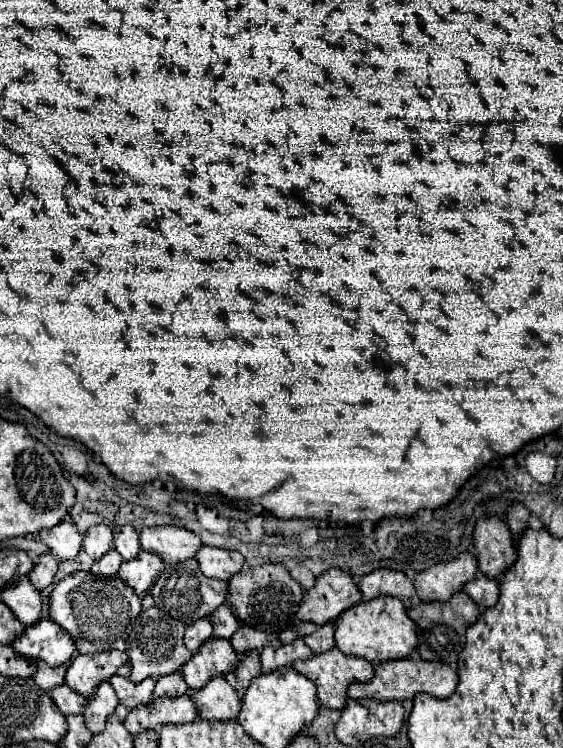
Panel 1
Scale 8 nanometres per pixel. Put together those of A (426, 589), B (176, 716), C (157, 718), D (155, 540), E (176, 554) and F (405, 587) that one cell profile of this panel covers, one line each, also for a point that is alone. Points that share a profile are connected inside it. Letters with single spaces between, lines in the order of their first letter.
A
B C
D E
F

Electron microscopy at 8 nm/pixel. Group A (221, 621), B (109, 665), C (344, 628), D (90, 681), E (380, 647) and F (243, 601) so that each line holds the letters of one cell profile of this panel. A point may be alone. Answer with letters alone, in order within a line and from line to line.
A
B D
C E
F

